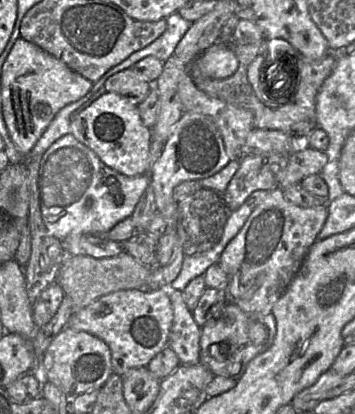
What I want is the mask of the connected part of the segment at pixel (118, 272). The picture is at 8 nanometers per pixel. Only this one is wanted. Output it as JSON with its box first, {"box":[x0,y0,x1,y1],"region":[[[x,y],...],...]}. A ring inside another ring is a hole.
{"box":[56,251,150,311],"region":[[[124,251],[116,256],[103,258],[87,255],[65,256],[56,281],[62,288],[64,296],[70,299],[73,311],[75,311],[114,291],[145,288],[145,281],[150,272],[149,267]]]}

